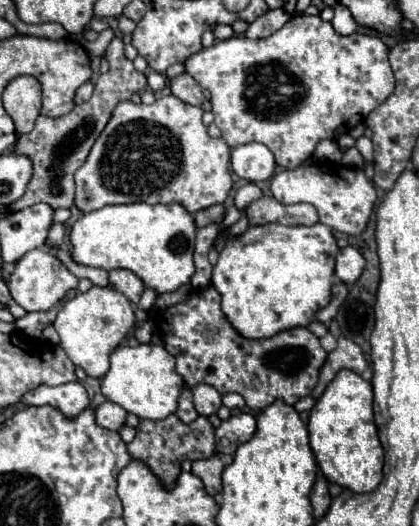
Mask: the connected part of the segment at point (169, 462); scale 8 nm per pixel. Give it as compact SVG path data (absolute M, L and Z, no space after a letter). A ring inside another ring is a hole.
M169 415L161 421L141 419L137 427L137 435L127 445L127 451L131 457L145 461L153 469L153 473L161 477L163 485L171 489L175 485L175 477L181 471L179 463L183 463L183 457L195 461L195 459L207 459L215 453L215 429L207 417L197 417L197 421L193 421L191 425L181 423L177 415Z

